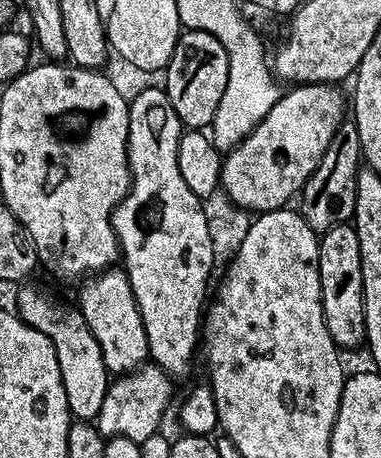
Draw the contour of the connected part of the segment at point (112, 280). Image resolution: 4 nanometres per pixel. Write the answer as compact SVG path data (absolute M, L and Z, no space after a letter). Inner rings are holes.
M109 267L89 276L80 287L78 308L102 349L109 374L123 375L140 368L149 360L146 327L142 327L142 315L138 315L138 303L134 291L130 291L130 279L123 268Z

